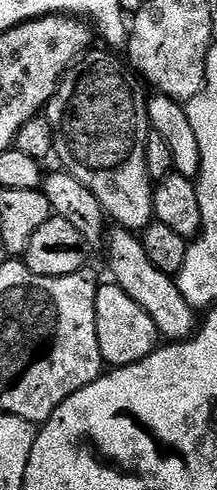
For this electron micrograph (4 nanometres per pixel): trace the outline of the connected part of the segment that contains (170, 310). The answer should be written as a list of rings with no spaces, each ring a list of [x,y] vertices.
[[[115,225],[106,232],[106,247],[107,263],[111,266],[110,278],[118,287],[125,289],[125,293],[129,293],[129,297],[133,297],[133,301],[137,301],[137,305],[149,313],[149,317],[153,317],[153,325],[157,325],[160,336],[167,341],[191,338],[197,330],[196,308],[188,305],[185,297],[181,297],[178,282],[172,276],[161,273],[161,269],[156,269],[153,261],[145,257],[142,238],[136,232]]]

